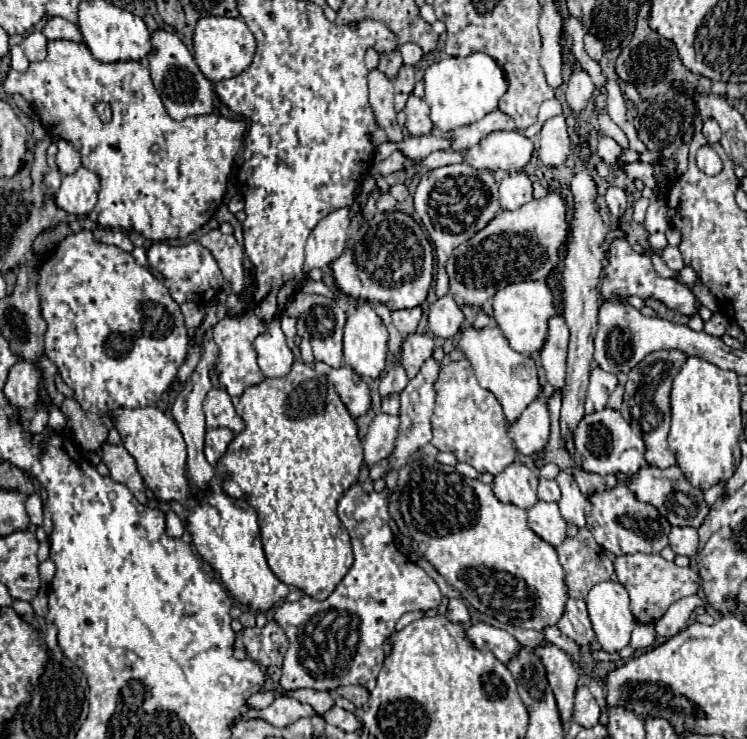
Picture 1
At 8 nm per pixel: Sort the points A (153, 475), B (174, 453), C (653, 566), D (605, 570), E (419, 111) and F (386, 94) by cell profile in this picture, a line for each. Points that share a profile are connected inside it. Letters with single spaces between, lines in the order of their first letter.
A B
C
D
E
F

